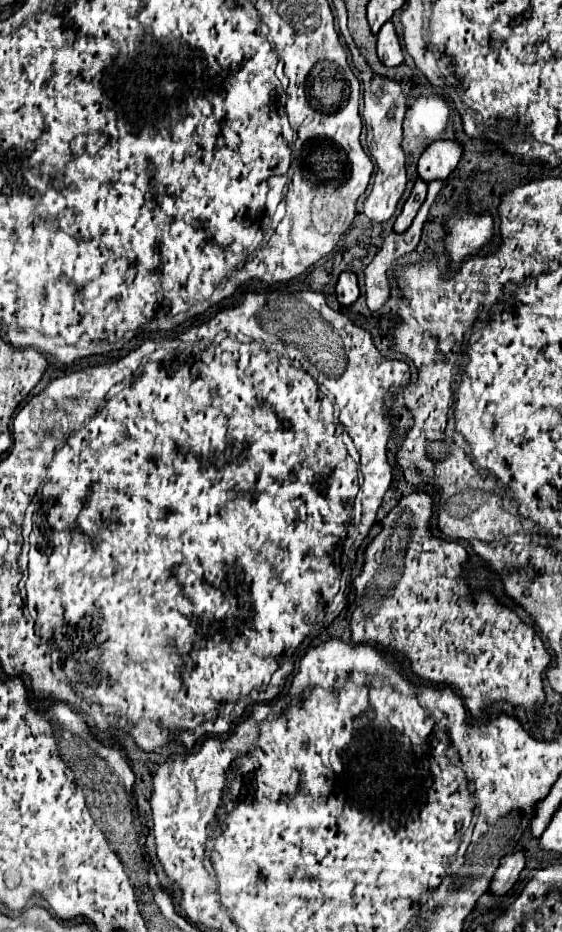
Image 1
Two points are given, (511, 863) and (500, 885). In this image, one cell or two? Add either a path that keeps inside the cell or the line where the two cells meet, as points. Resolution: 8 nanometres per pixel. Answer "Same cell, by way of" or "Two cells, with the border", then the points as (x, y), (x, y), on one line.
Same cell, by way of (506, 874)

